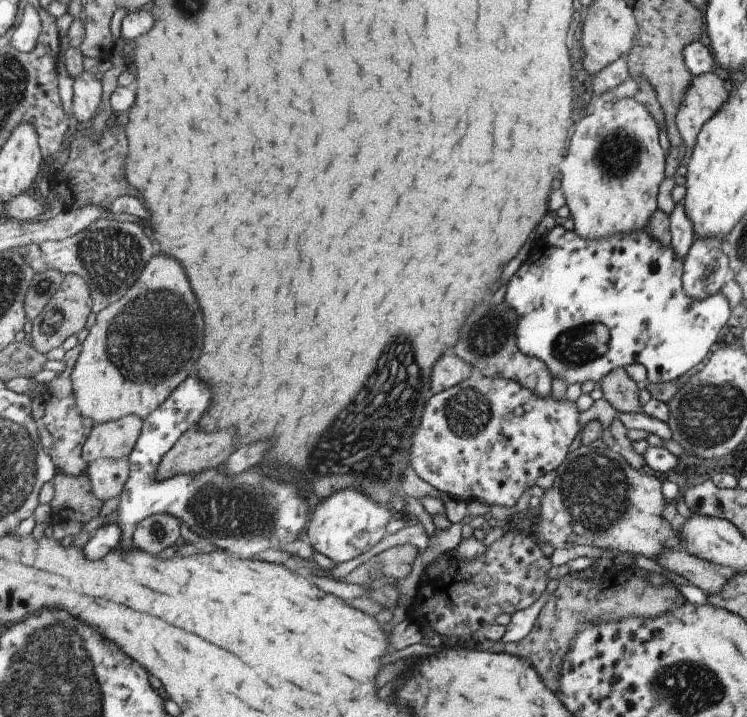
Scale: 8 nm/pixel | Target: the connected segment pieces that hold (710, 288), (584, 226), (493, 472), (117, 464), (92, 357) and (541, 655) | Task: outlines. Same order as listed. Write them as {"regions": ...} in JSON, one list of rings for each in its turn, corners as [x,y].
{"regions":[[[[695,238],[687,256],[683,258],[683,290],[687,296],[691,296],[693,300],[703,300],[715,292],[721,290],[721,286],[725,284],[723,278],[727,274],[727,270],[731,270],[729,266],[729,256],[723,250],[723,242],[719,238]]],[[[619,98],[603,106],[595,106],[593,114],[583,116],[575,128],[569,142],[569,154],[561,164],[561,190],[569,208],[569,218],[573,220],[573,232],[585,240],[611,238],[613,234],[643,230],[651,214],[659,208],[657,194],[665,180],[665,152],[657,142],[657,124],[649,110],[635,98]]],[[[473,368],[471,378],[451,390],[435,394],[427,402],[409,460],[423,482],[429,482],[439,492],[445,492],[455,500],[465,504],[479,500],[489,506],[499,504],[511,508],[521,492],[535,484],[535,478],[559,468],[567,460],[567,448],[579,432],[579,414],[581,412],[575,408],[575,402],[553,400],[551,394],[543,398],[515,380],[487,378],[481,370]]],[[[99,458],[89,464],[87,474],[93,480],[93,490],[101,500],[109,500],[113,496],[121,496],[131,478],[131,458]]],[[[165,254],[153,256],[149,266],[143,270],[137,284],[113,306],[97,316],[97,324],[89,330],[83,342],[83,354],[73,372],[73,384],[77,392],[77,404],[85,418],[95,420],[95,424],[117,422],[127,416],[149,418],[161,404],[171,398],[171,392],[195,372],[195,358],[201,356],[201,346],[205,338],[205,320],[199,302],[193,294],[191,282],[175,258]]],[[[633,564],[627,568],[613,566],[611,570],[605,572],[605,576],[597,576],[595,580],[587,580],[587,582],[577,580],[573,576],[561,578],[557,590],[547,598],[545,606],[541,608],[531,632],[523,640],[507,644],[505,650],[511,656],[527,660],[533,666],[533,670],[539,674],[539,678],[547,684],[547,688],[555,692],[561,678],[563,656],[571,648],[571,642],[581,628],[597,622],[617,622],[623,620],[625,616],[655,618],[665,612],[677,610],[685,602],[685,598],[671,582],[663,588],[651,588],[649,584],[643,582],[645,576],[647,572],[639,570]]]]}

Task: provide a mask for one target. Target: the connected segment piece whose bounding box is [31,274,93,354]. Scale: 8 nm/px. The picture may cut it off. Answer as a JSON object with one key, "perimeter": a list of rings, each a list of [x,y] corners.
{"perimeter":[[[69,274],[61,286],[61,290],[55,294],[55,298],[49,302],[49,306],[43,310],[43,314],[33,322],[33,334],[31,334],[31,344],[43,352],[43,354],[49,354],[51,350],[59,348],[69,336],[77,334],[79,330],[83,330],[89,322],[89,316],[91,316],[91,302],[93,296],[91,296],[91,288],[89,288],[89,282],[83,278],[83,276],[75,276],[75,274]]]}

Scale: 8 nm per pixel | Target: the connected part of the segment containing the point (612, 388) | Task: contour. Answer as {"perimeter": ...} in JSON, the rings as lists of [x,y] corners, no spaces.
{"perimeter":[[[615,368],[609,374],[605,374],[597,382],[597,388],[603,390],[603,398],[617,412],[623,412],[623,414],[641,412],[641,402],[639,402],[641,386],[625,374],[625,368]]]}

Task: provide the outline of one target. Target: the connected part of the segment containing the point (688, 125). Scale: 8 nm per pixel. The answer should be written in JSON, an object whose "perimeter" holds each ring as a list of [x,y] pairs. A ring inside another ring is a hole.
{"perimeter":[[[713,72],[695,76],[693,82],[689,82],[675,114],[675,126],[687,146],[687,152],[693,150],[703,124],[709,122],[727,98],[729,92],[723,88],[723,80],[719,80]]]}

